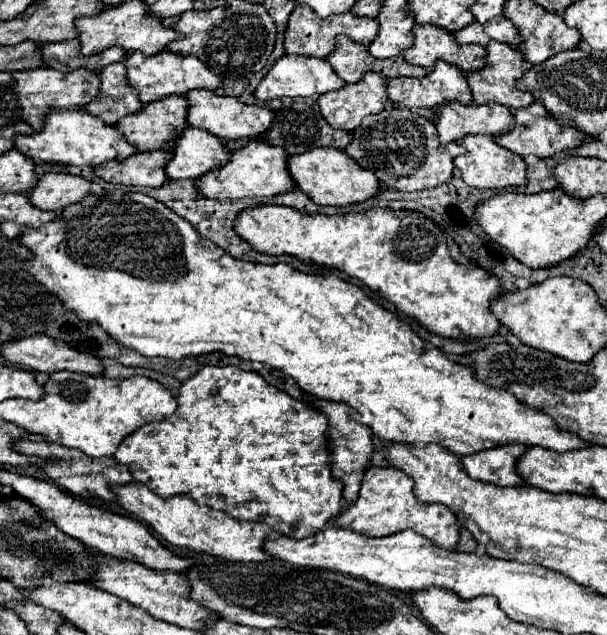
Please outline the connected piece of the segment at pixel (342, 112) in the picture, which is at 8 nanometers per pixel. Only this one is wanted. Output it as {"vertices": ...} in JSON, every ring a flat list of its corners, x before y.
{"vertices":[[380,73,362,75,360,83,348,83,338,91,318,97,322,117,338,129,352,131,366,115,378,113,386,107,386,77]]}

